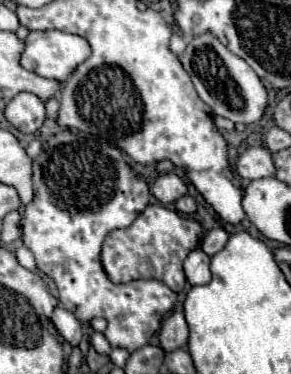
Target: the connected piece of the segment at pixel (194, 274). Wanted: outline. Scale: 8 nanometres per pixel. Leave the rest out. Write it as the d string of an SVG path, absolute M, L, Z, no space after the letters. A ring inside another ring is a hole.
M194 249L184 261L184 273L190 285L210 283L210 257L202 249Z

